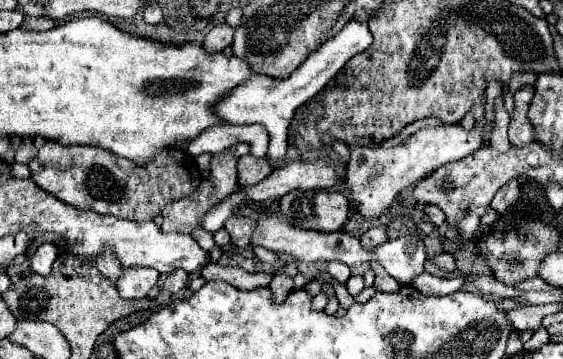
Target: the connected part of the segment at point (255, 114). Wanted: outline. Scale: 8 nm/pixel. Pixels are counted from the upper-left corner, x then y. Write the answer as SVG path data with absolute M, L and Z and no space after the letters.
M347 22L343 30L329 42L321 44L287 80L273 80L269 76L255 74L235 86L231 92L221 96L213 106L211 112L225 124L263 124L271 136L271 148L267 158L273 162L273 166L279 166L285 158L285 152L289 148L287 142L287 130L293 120L293 114L299 106L307 104L313 96L317 96L333 78L335 74L351 60L353 56L365 52L371 46L373 38L367 28L367 24L359 22Z

